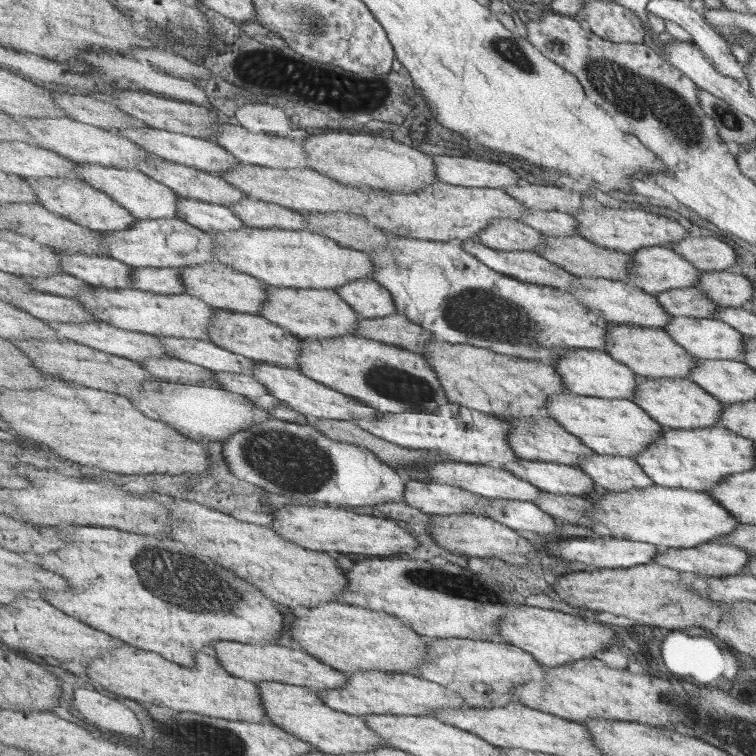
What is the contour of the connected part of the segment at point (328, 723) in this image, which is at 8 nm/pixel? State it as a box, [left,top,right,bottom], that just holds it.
[257,682,387,755]

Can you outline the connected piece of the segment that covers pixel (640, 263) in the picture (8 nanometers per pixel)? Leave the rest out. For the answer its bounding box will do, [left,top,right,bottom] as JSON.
[629,245,703,295]

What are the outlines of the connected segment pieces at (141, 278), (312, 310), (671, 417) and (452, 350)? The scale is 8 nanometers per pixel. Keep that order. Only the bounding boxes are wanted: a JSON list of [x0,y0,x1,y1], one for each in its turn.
[[134,268,183,294],[259,287,362,338],[631,378,724,430],[423,339,571,418]]

